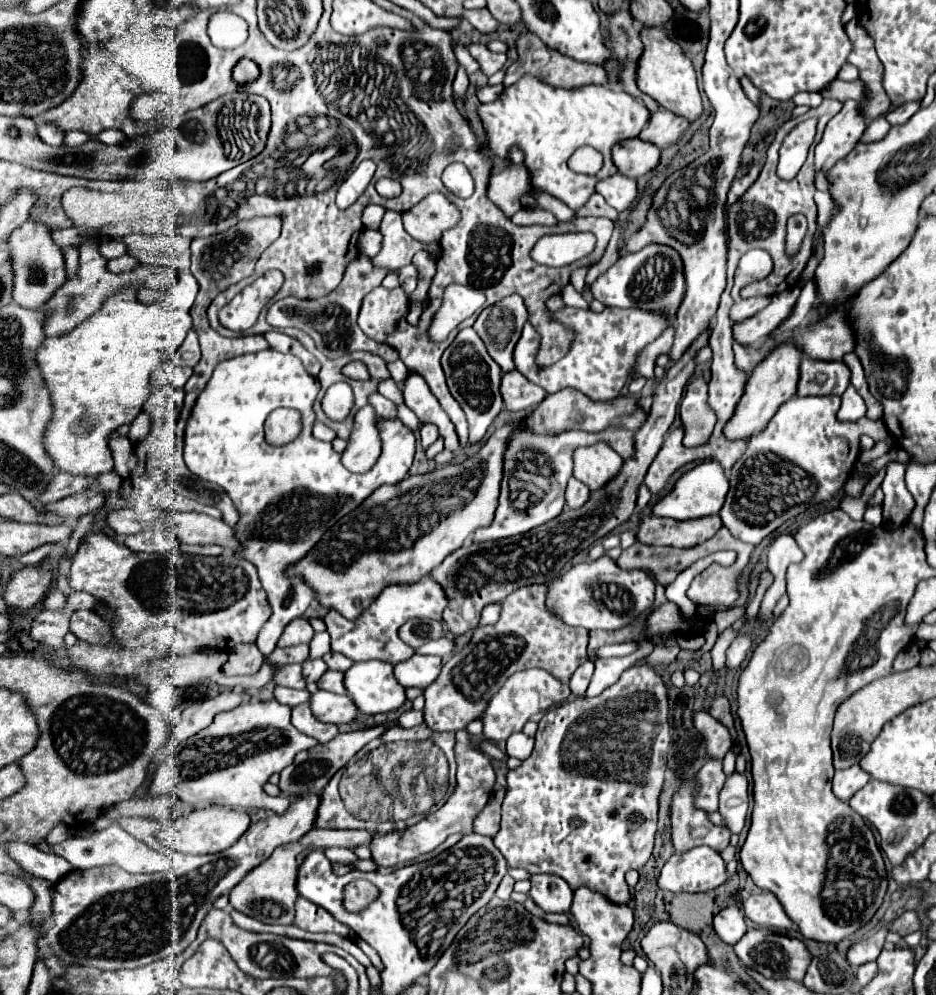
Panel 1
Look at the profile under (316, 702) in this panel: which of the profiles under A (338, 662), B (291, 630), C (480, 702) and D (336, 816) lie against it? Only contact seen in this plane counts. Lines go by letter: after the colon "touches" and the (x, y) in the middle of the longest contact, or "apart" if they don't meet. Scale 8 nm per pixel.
A: apart
B: apart
C: apart
D: apart

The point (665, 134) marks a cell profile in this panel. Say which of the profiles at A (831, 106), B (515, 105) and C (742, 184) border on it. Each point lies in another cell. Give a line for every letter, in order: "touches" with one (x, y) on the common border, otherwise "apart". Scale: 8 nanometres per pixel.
A: apart
B: touches (645, 125)
C: apart

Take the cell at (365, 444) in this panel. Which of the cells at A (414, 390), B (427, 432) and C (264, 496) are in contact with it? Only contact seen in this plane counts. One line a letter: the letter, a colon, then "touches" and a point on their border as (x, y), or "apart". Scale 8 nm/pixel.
A: apart
B: apart
C: touches (378, 456)

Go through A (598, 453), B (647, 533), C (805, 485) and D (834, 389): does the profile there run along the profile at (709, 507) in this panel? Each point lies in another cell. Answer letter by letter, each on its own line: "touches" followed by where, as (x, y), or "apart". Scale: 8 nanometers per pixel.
A: apart
B: touches (681, 519)
C: touches (726, 493)
D: apart

